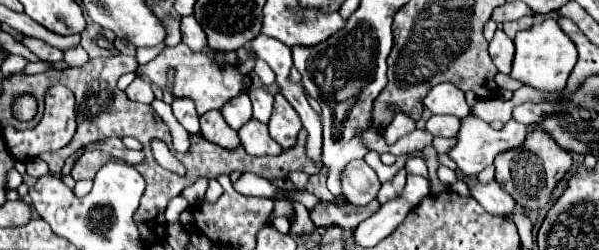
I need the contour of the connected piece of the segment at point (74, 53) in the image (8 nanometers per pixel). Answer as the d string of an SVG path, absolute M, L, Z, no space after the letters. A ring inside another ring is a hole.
M76 46L64 52L64 62L68 62L70 66L84 66L88 62L88 54L84 52L82 46Z

